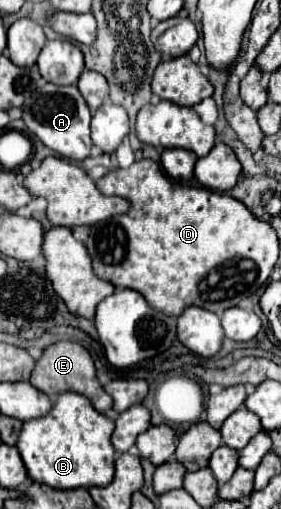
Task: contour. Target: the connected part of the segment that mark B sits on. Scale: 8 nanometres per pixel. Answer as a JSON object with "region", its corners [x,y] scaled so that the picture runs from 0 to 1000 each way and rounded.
{"region":[[[221,770],[164,817],[78,833],[57,880],[121,947],[214,963],[384,955],[406,939],[406,880],[391,872],[399,845],[406,829],[377,813],[335,806],[306,778]]]}

